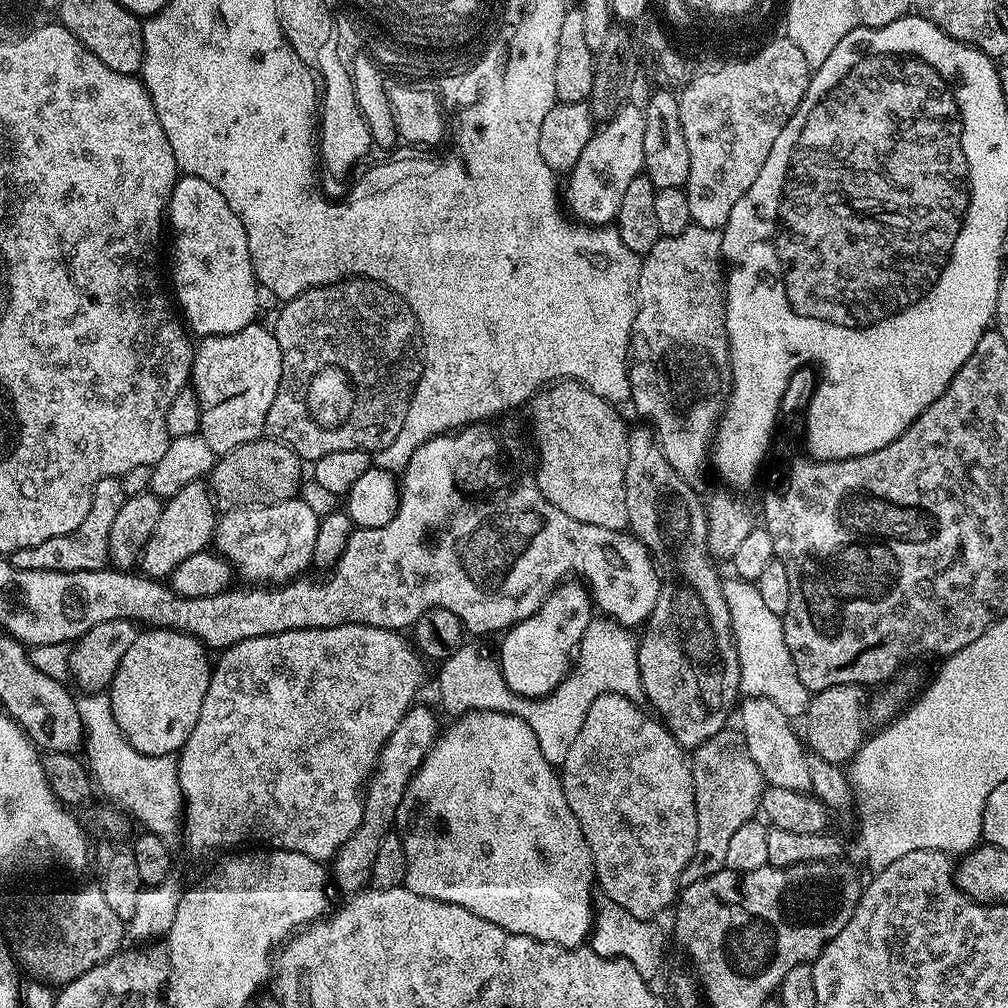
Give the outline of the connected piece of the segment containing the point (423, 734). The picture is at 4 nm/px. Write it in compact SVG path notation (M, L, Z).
M417 702L408 709L402 722L398 722L394 734L390 734L386 746L380 751L376 770L366 785L362 822L330 861L331 879L335 887L337 884L342 891L348 892L344 894L355 894L369 887L374 858L378 855L378 842L382 842L386 832L393 831L398 806L406 794L406 786L428 757L428 751L435 744L437 735L435 714L423 702Z

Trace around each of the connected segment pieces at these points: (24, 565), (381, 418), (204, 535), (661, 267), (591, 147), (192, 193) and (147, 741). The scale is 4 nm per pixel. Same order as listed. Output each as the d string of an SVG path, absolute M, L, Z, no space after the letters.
M117 477L102 478L92 491L90 514L82 518L82 526L78 526L78 530L65 536L50 538L42 542L42 546L30 546L26 550L11 553L12 565L22 570L42 570L43 572L97 572L109 563L110 526L114 526L114 518L118 515L118 510L122 510L125 499L124 487L120 485Z
M349 278L340 280L337 284L320 284L317 288L298 294L275 313L274 319L276 319L276 325L274 325L276 341L282 350L282 378L278 382L278 394L274 394L274 402L266 414L265 433L271 439L280 440L294 449L296 455L304 462L314 462L326 454L334 454L334 450L362 450L372 454L390 446L390 442L394 442L406 418L406 410L410 406L412 396L416 393L416 383L420 380L422 367L420 327L416 321L416 315L410 310L410 306L406 306L404 299L376 280Z
M193 482L182 486L178 494L163 501L160 517L156 520L154 530L146 542L138 561L138 568L143 575L158 581L171 577L178 562L186 562L194 554L205 551L213 543L218 521L217 505L204 482Z
M692 223L686 230L682 230L682 234L677 236L666 236L655 244L650 251L643 253L640 261L640 277L638 278L638 290L636 291L636 299L638 301L636 306L636 317L634 318L634 326L632 327L632 337L628 343L628 377L630 378L630 386L632 387L632 394L630 397L630 404L636 407L636 412L640 416L645 416L647 423L650 425L653 432L656 433L656 440L660 444L662 454L666 454L666 462L670 462L670 466L674 470L678 470L678 474L682 479L689 482L696 482L696 479L704 472L704 467L707 469L710 464L710 449L712 441L716 434L716 425L720 419L720 413L724 411L724 405L728 403L728 394L732 390L732 367L728 364L730 362L730 346L728 345L728 335L726 334L726 326L724 325L724 294L726 291L726 268L722 263L724 251L722 250L722 235L717 229L703 228L697 224Z
M629 102L601 124L604 125L593 131L590 142L586 142L586 150L582 150L582 156L566 176L571 219L589 226L611 225L630 182L644 172L642 146L646 143L646 118L643 107Z
M181 175L168 199L166 224L169 229L172 227L172 284L176 287L174 300L189 333L196 338L221 336L240 332L253 323L260 312L256 293L258 281L250 262L246 230L238 214L230 210L230 202L226 202L226 198L200 176Z
M149 627L137 634L134 644L123 655L106 692L107 703L112 705L114 722L134 750L151 756L172 756L183 748L186 738L190 738L190 730L194 730L194 722L198 722L198 714L202 714L210 675L208 656L209 649L185 632Z

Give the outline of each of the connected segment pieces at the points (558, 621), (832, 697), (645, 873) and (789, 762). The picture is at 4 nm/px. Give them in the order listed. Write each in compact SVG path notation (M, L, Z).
M572 583L559 584L536 613L512 625L499 637L498 663L502 678L506 678L506 686L510 686L514 694L543 698L568 677L574 664L574 650L579 649L580 640L594 619L589 589L583 583Z
M843 684L842 686L830 686L826 690L815 693L815 695L809 699L808 708L802 717L802 723L804 723L804 732L802 728L802 736L806 741L807 747L811 749L815 755L821 756L826 762L839 764L841 766L847 765L852 757L856 755L856 752L863 746L866 739L866 731L864 732L866 696L864 700L864 692L865 689L861 687L861 685Z
M607 692L598 698L586 710L586 722L582 722L582 730L578 730L578 738L570 746L570 754L566 754L562 771L560 772L560 785L564 787L566 802L578 818L578 826L582 826L582 834L586 838L586 846L590 846L592 855L592 866L594 869L594 880L599 891L605 897L613 900L622 906L622 909L634 914L635 918L652 920L659 912L664 912L677 903L678 893L684 880L684 871L696 853L696 843L698 842L698 814L696 813L696 803L694 802L694 782L692 781L692 765L685 749L680 747L680 743L672 737L671 732L664 727L663 723L655 715L647 716L642 709L636 705L635 699L623 696L617 692Z
M765 696L747 697L739 705L738 716L739 712L738 728L746 738L746 750L750 750L750 758L754 758L765 781L771 786L782 786L782 790L809 791L812 787L809 755L797 729L796 732L792 729L793 721L790 717L782 714L782 710L778 710L778 706L774 706L774 702Z

